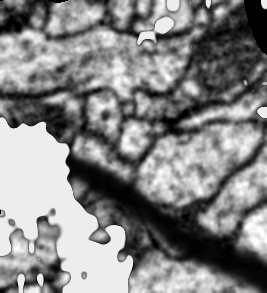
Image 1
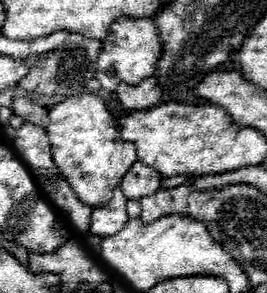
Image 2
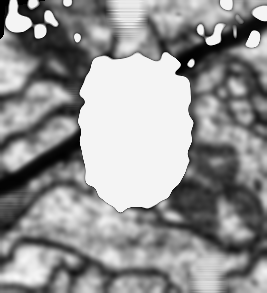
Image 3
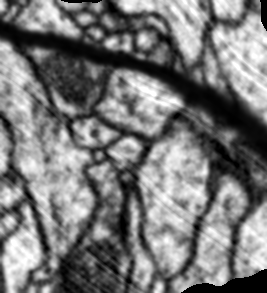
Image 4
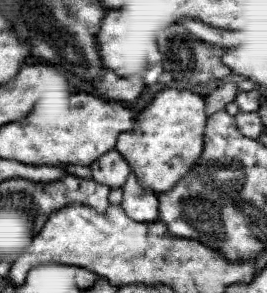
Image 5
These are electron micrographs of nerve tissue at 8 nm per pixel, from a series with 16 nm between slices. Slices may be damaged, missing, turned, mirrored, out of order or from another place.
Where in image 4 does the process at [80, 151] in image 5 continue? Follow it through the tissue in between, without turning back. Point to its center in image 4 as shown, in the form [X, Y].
[172, 182]

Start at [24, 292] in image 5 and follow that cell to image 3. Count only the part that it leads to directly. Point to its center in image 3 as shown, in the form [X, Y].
[28, 267]

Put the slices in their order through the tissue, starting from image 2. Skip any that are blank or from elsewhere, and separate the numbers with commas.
2, 5, 3, 1, 4

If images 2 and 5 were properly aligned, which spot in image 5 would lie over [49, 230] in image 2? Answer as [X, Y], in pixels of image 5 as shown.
[232, 241]

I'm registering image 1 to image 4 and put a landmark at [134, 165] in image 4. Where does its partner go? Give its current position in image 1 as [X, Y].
[151, 139]

